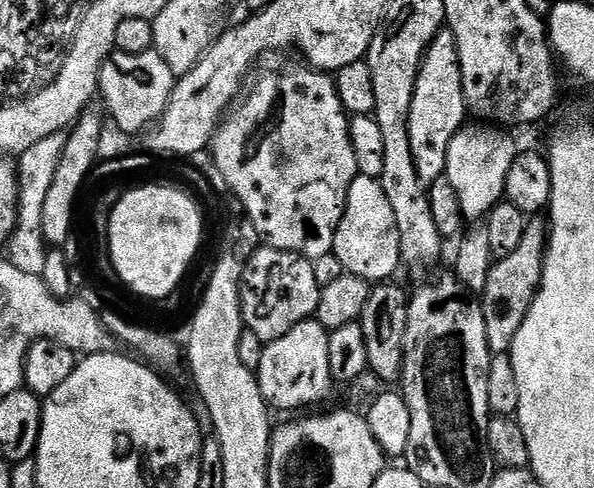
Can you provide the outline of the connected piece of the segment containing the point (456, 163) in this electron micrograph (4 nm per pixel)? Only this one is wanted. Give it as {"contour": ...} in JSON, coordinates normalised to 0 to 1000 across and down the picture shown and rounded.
{"contour":[[[783,254],[758,287],[758,303],[751,320],[751,363],[764,377],[764,393],[771,402],[771,418],[778,426],[783,449],[813,449],[832,426],[835,414],[848,406],[852,352],[859,352],[859,336],[865,336],[872,314],[872,297],[860,283],[857,268],[837,262],[828,254]]]}

